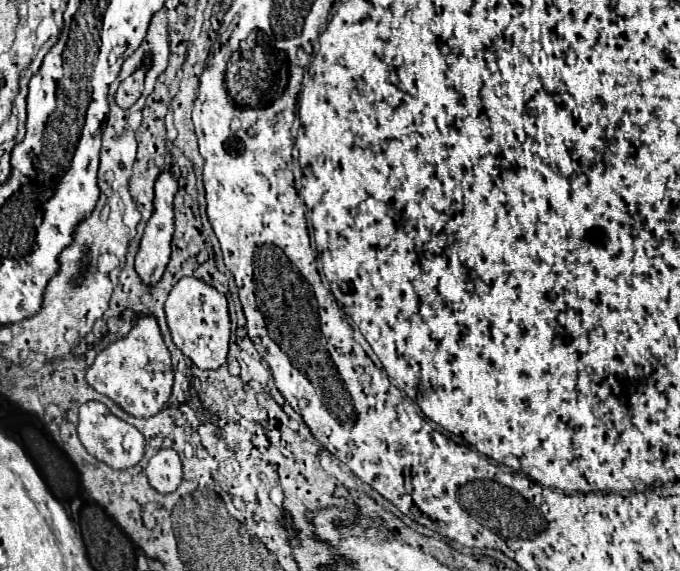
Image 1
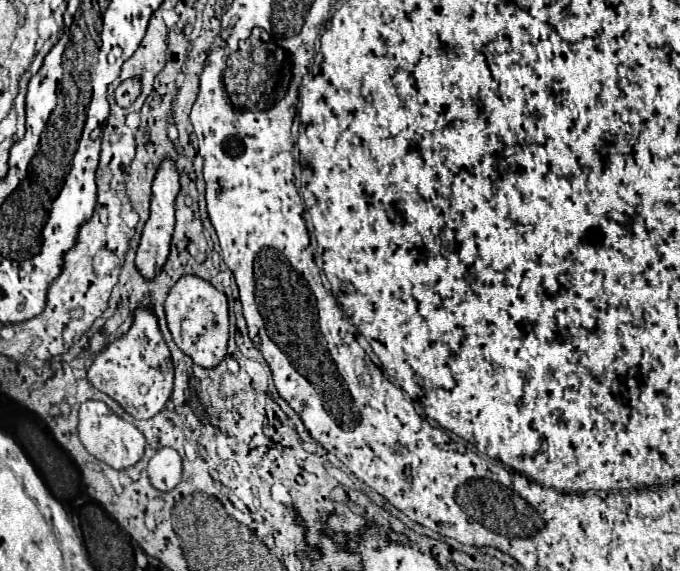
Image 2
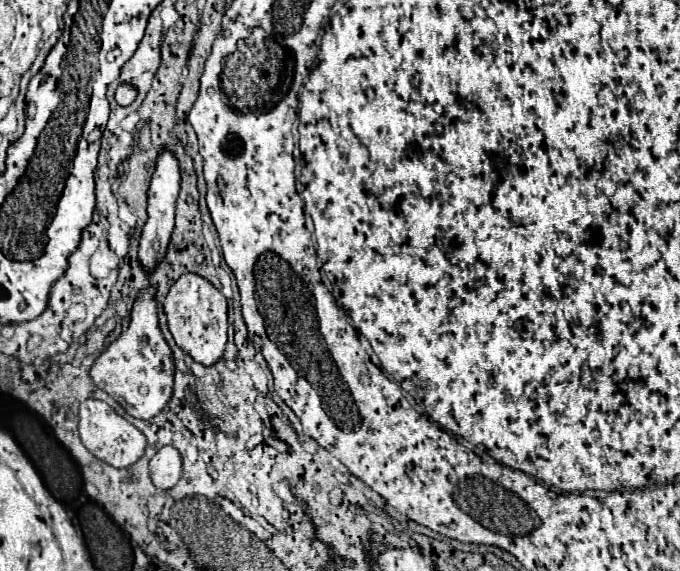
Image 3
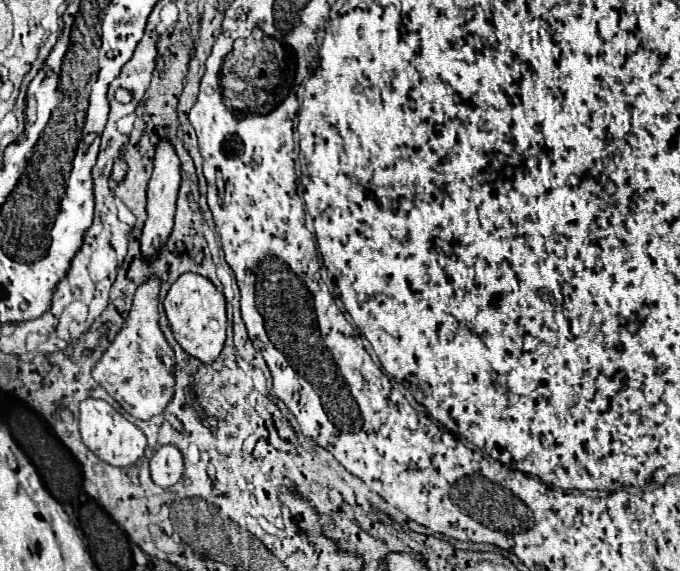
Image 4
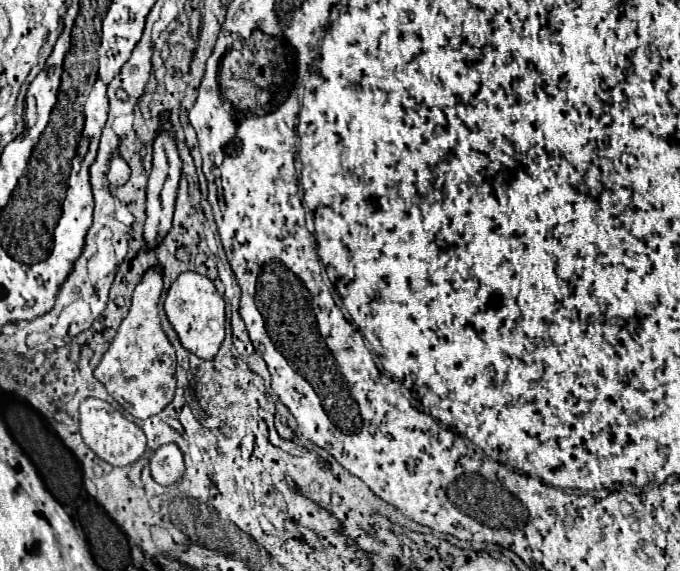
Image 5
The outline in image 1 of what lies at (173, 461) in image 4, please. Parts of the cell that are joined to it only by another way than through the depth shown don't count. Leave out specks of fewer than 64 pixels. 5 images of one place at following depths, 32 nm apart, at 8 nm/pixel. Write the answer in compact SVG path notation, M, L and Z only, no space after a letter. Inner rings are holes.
M166 448L166 450L158 450L158 454L154 454L146 466L146 474L148 474L148 482L154 490L158 490L160 494L170 494L174 492L180 482L182 482L182 464L180 464L180 456Z

